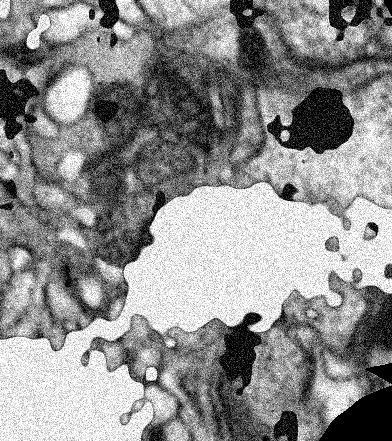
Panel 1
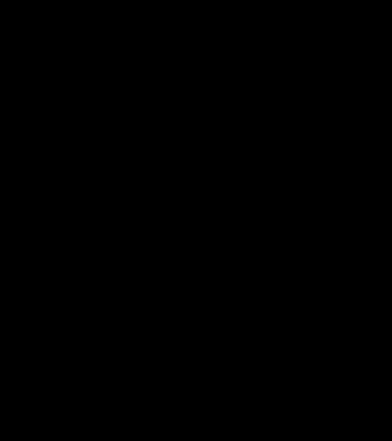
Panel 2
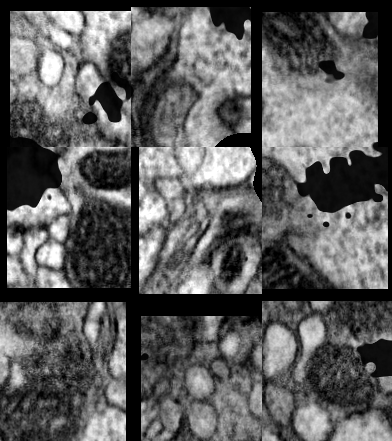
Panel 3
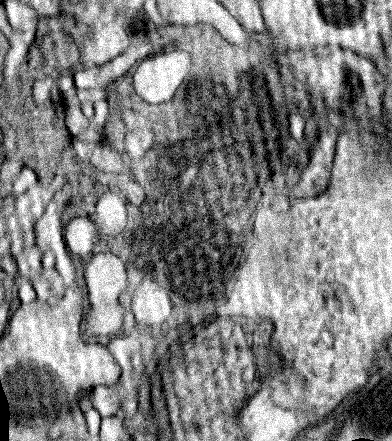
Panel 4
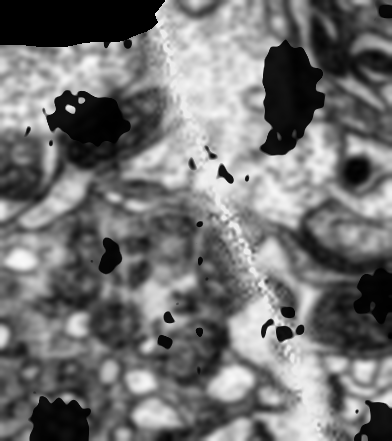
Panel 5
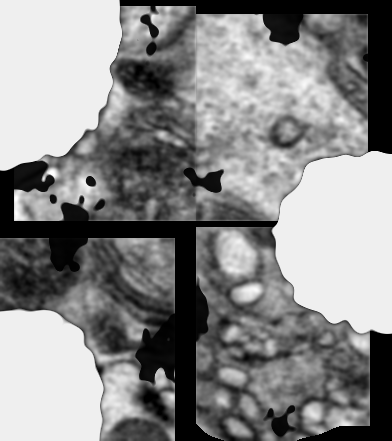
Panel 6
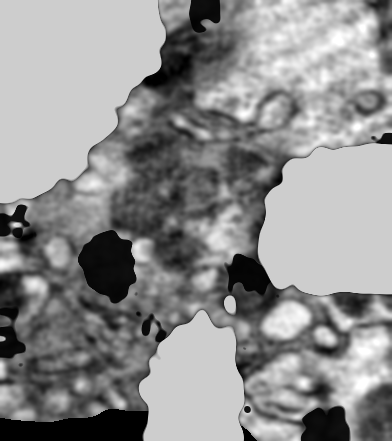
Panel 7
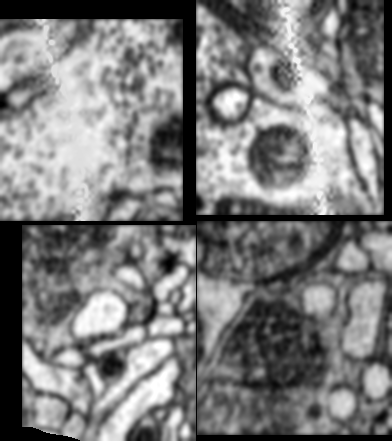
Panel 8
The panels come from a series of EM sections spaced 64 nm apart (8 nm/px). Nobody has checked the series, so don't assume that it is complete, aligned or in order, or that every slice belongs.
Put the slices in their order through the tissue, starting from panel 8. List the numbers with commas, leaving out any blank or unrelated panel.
8, 4, 1, 6, 7, 5, 3

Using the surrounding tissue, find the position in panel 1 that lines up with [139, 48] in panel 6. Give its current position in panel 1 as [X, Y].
[278, 41]

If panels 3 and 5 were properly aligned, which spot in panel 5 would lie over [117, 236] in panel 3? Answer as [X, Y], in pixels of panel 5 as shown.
[346, 303]

